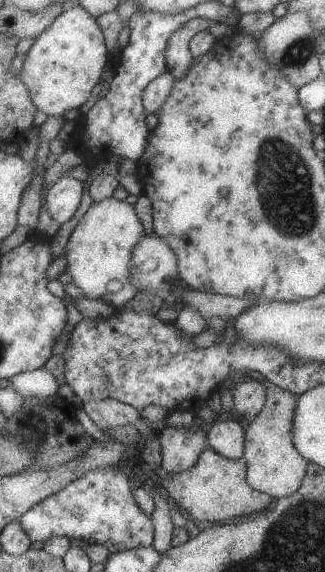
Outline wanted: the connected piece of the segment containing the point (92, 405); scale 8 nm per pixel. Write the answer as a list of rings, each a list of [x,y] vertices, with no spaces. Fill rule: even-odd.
[[[116,398],[90,399],[83,402],[83,408],[91,421],[102,430],[132,427],[142,417],[137,407]]]

